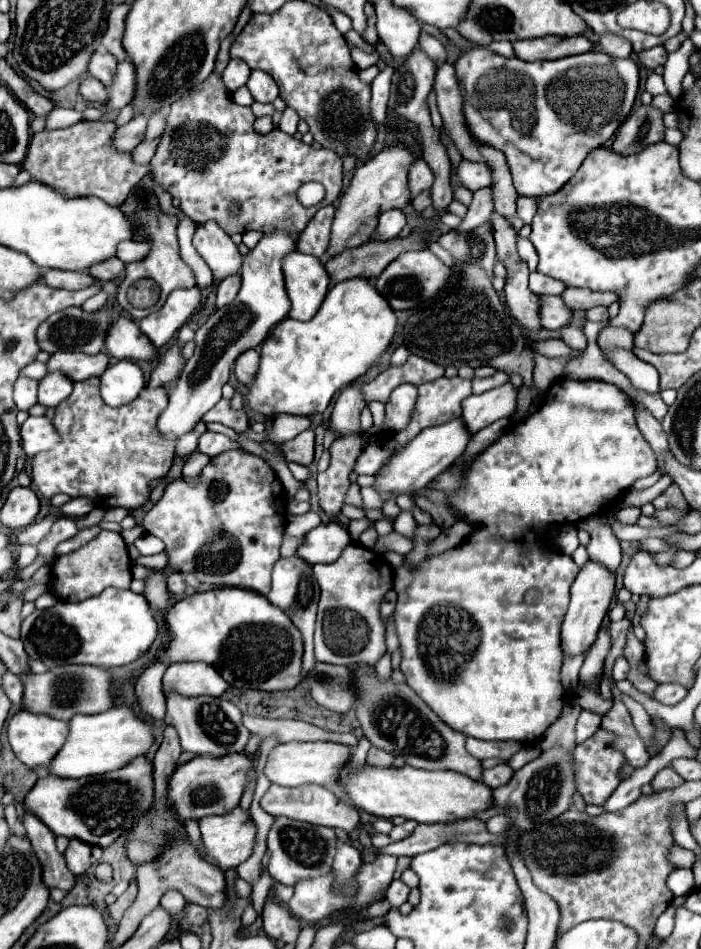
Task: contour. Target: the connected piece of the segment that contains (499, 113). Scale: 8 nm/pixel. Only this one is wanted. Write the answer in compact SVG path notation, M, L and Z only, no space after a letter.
M473 48L461 54L455 70L463 84L469 130L505 154L519 196L557 192L589 150L611 140L629 116L639 90L637 62L599 50L551 62L523 62Z

